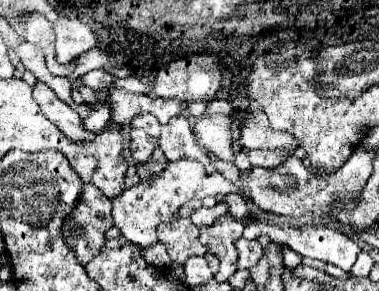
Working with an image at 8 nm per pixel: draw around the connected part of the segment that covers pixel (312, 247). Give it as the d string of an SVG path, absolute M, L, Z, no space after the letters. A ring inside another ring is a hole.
M257 222L255 225L247 225L243 230L243 236L245 238L259 238L259 236L267 236L271 238L273 242L279 242L279 244L285 244L289 246L291 250L299 252L302 257L309 257L312 259L323 260L327 264L333 264L341 270L351 270L351 266L355 264L357 260L357 254L361 252L359 244L349 238L347 234L343 234L341 230L335 230L335 228L327 228L327 226L319 226L319 228L313 228L313 226L303 226L303 228L287 228L287 226L279 226L279 224L263 224L263 222Z

